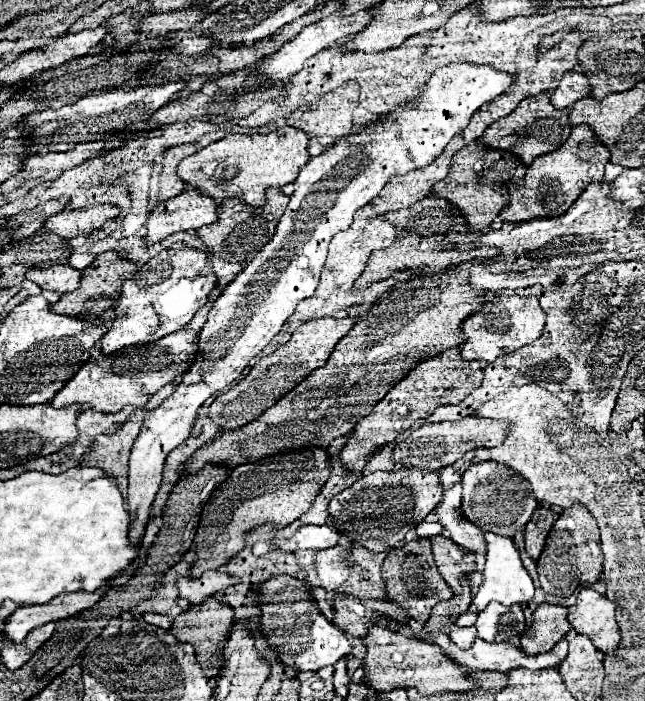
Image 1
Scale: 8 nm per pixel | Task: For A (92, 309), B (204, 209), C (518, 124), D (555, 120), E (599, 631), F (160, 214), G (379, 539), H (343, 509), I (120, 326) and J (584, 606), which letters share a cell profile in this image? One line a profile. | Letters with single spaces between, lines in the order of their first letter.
A
B F
C D
E J
G H
I

